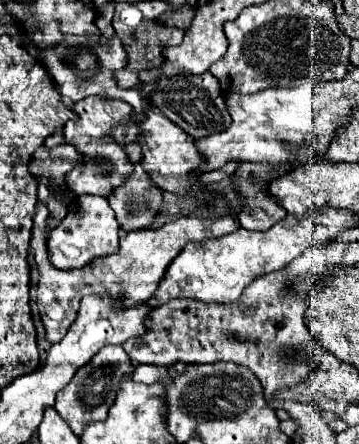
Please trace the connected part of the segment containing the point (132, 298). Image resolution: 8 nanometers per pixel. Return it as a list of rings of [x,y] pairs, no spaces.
[[[43,203],[37,207],[35,223],[37,227],[33,229],[33,239],[31,239],[31,249],[35,251],[35,261],[39,267],[39,283],[37,283],[37,307],[39,315],[45,325],[45,335],[49,343],[57,343],[63,339],[71,323],[77,319],[79,303],[86,295],[107,295],[113,299],[115,307],[129,307],[137,305],[141,301],[147,301],[159,281],[165,275],[167,265],[181,253],[181,249],[191,243],[191,241],[207,241],[207,239],[217,239],[223,237],[225,233],[231,233],[237,229],[237,221],[231,217],[217,217],[217,219],[197,219],[197,217],[177,217],[175,221],[167,223],[161,229],[143,229],[143,231],[133,231],[125,233],[119,243],[119,253],[103,257],[101,261],[97,259],[93,265],[73,271],[59,271],[53,269],[53,265],[47,259],[45,251],[45,221],[47,221],[47,209]]]

